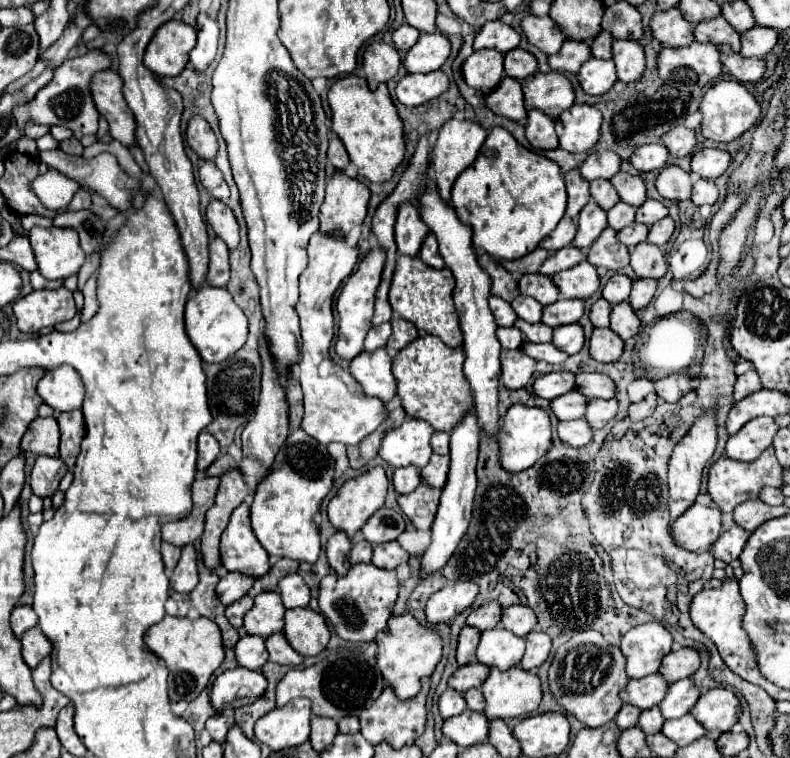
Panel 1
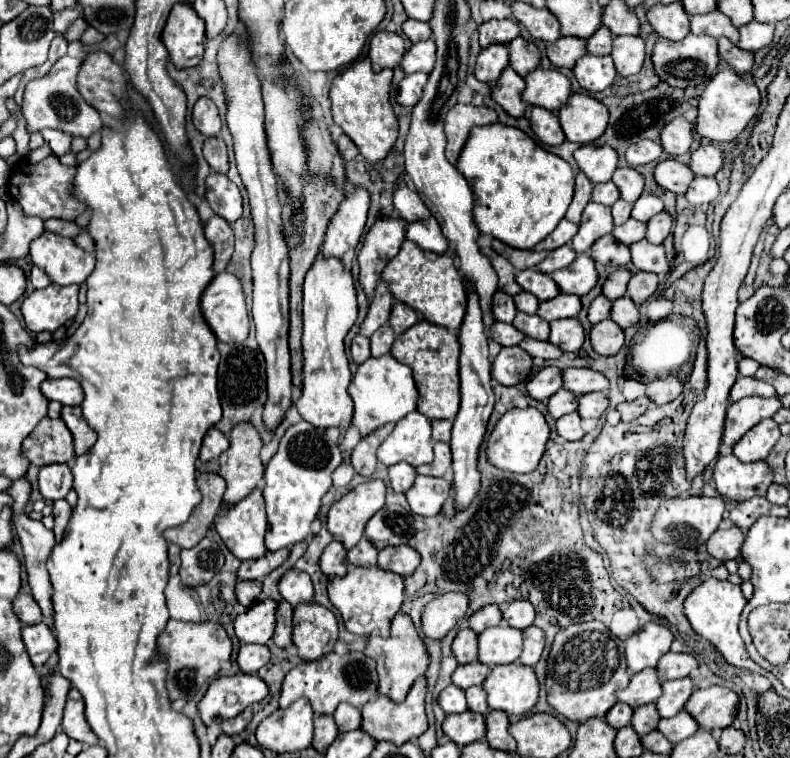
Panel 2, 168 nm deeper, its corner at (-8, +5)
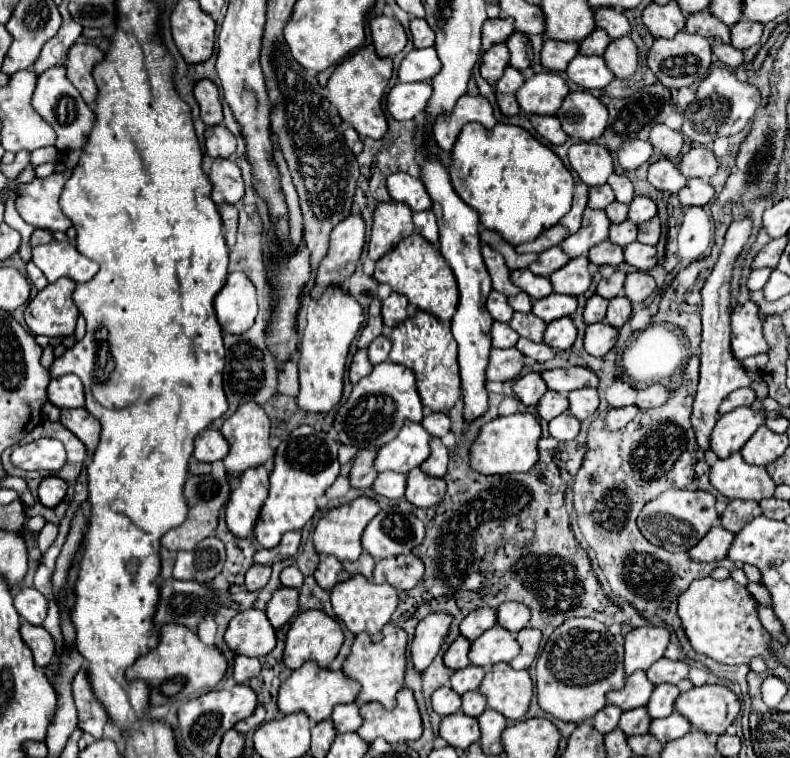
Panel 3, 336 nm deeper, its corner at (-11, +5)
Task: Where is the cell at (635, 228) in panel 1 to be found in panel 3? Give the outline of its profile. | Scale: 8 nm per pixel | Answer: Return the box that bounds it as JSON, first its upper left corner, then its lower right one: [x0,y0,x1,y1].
[609,220,637,248]

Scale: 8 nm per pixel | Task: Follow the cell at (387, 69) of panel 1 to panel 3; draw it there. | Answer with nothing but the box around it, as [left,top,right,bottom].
[369,16,407,56]

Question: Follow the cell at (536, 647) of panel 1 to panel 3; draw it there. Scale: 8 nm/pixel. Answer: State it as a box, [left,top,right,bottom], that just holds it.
[511,628,541,670]

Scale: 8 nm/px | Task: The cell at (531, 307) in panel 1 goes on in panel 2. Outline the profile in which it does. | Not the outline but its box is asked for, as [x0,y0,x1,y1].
[514,292,540,314]

